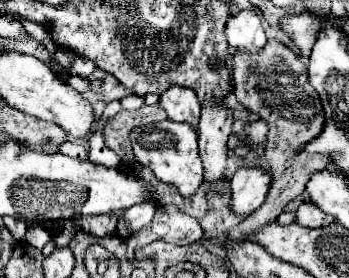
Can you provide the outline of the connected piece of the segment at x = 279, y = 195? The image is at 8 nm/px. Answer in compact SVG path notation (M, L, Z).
M269 39L263 49L257 53L241 53L235 51L233 55L233 89L237 101L251 113L259 115L269 127L267 143L265 143L265 165L271 167L273 173L273 189L265 203L249 215L241 225L233 227L227 235L231 241L245 241L251 233L261 229L263 225L277 219L277 215L285 209L289 201L299 197L305 191L305 183L317 171L329 167L329 159L325 155L307 155L301 153L301 147L311 141L321 131L321 101L317 91L311 87L307 77L307 65L299 61L287 45L277 39Z

